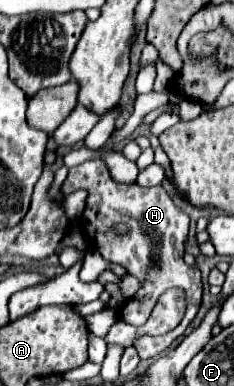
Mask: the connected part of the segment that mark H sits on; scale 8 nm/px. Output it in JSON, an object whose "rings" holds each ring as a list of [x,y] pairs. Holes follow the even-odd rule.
{"rings":[[[88,160],[84,164],[78,164],[68,170],[68,178],[62,184],[64,192],[76,192],[86,190],[86,210],[88,214],[94,214],[94,218],[86,224],[84,234],[90,242],[90,246],[100,252],[100,256],[112,264],[120,264],[126,268],[128,274],[136,276],[140,280],[140,290],[126,300],[126,304],[120,310],[120,320],[132,326],[142,326],[148,318],[152,308],[156,306],[158,298],[168,288],[182,288],[186,296],[186,314],[182,322],[164,336],[138,336],[134,340],[134,348],[142,360],[154,358],[162,354],[182,332],[188,328],[192,318],[198,312],[200,300],[202,300],[202,282],[200,282],[200,270],[194,266],[184,264],[184,244],[190,230],[190,218],[186,212],[182,212],[168,192],[162,186],[144,188],[136,182],[120,184],[110,176],[110,170],[104,160]],[[124,224],[128,232],[120,234],[118,226]]]}

